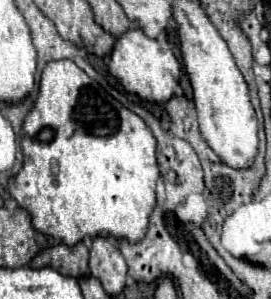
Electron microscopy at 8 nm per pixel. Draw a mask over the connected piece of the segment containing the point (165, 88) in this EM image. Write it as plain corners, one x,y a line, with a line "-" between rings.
128,28
116,38
110,52
108,70
128,92
158,104
164,104
172,98
180,78
180,62
176,60
170,43
167,40
148,38
140,28

